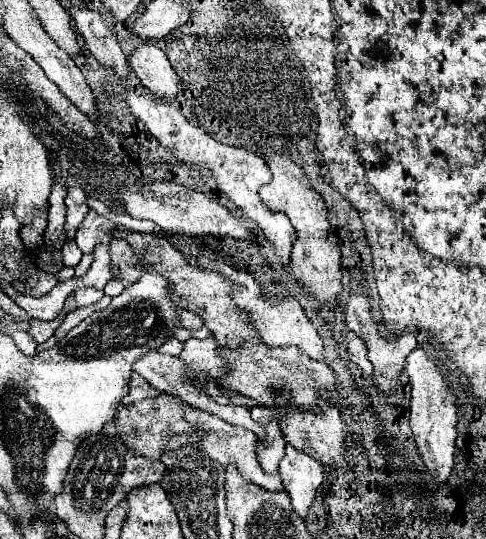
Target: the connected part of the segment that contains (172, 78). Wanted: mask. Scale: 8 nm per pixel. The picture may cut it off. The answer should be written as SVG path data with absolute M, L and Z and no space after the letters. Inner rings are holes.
M142 43L130 55L130 67L140 83L162 99L174 99L182 91L182 81L174 73L166 53L152 43Z

